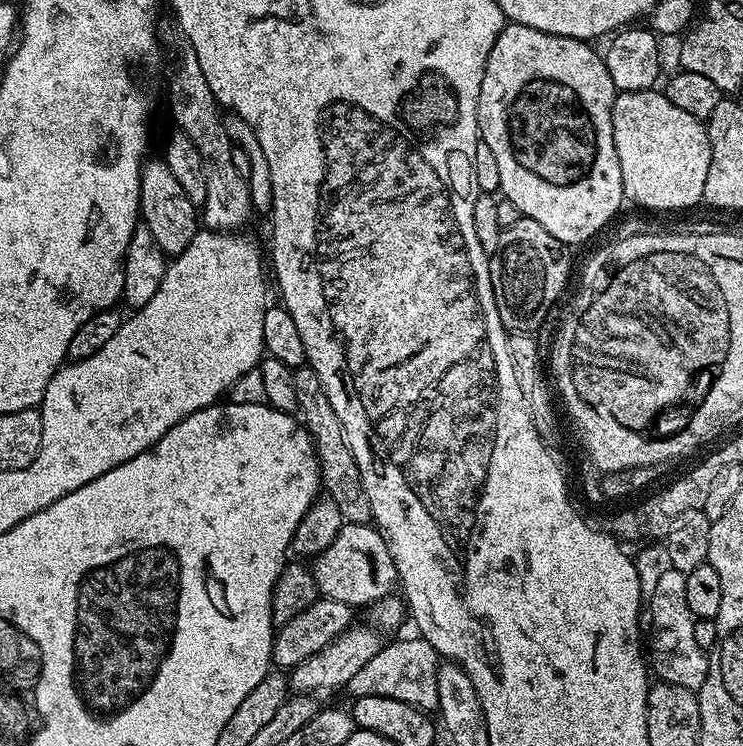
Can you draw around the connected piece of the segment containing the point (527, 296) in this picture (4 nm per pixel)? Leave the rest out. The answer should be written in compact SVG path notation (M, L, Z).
M521 218L514 222L514 226L503 229L498 238L498 250L491 253L488 269L492 275L492 289L498 306L498 314L502 318L502 326L509 333L531 332L544 324L548 311L556 304L556 299L564 292L568 284L568 271L572 268L572 260L568 257L569 249L550 230L542 230L538 222L527 218Z

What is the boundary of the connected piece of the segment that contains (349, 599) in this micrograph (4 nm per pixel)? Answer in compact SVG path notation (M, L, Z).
M346 522L342 526L342 530L338 530L338 536L334 538L334 542L330 542L330 546L326 546L326 550L322 550L322 554L311 561L310 567L312 577L316 579L317 593L321 597L346 602L353 606L359 606L359 604L371 606L376 601L393 595L395 588L392 587L397 587L398 584L392 551L386 546L384 535L382 535L379 528L368 522Z

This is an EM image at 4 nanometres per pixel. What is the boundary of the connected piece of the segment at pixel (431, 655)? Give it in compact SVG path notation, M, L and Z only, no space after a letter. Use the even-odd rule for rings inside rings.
M412 634L409 640L396 640L393 644L385 643L350 678L346 692L349 697L381 696L382 698L398 698L398 702L406 702L415 708L421 708L423 712L432 714L438 709L438 670L442 663L441 657L436 655L434 646L426 642L419 634Z

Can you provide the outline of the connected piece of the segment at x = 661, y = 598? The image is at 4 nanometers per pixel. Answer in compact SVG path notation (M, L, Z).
M670 568L655 584L652 596L647 597L646 612L652 615L652 641L647 641L650 653L650 668L661 681L674 686L699 690L706 682L709 653L698 646L694 638L696 617L686 603L686 575L677 568Z

